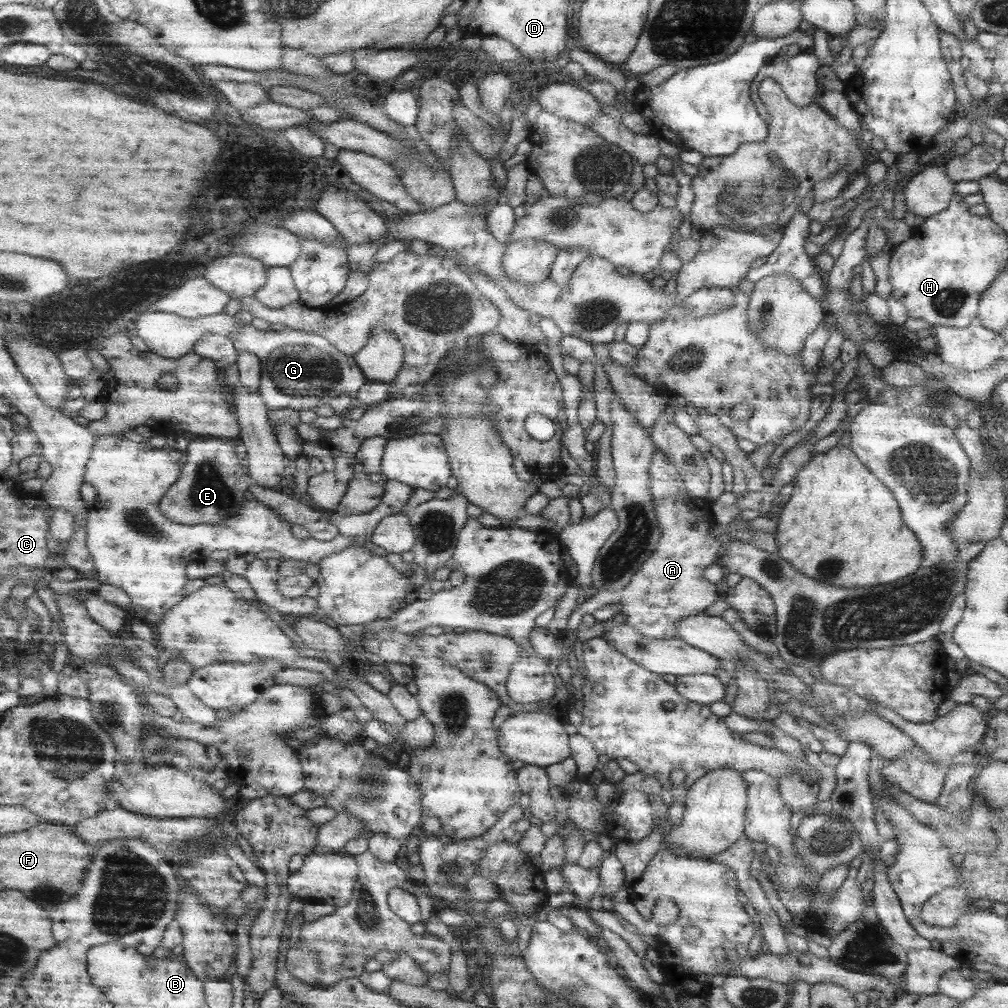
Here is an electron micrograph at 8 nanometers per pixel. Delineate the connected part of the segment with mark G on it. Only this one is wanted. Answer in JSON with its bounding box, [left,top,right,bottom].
[232,323,370,410]

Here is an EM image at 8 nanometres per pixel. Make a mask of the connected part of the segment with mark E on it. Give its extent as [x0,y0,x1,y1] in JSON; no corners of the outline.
[161,438,252,526]

